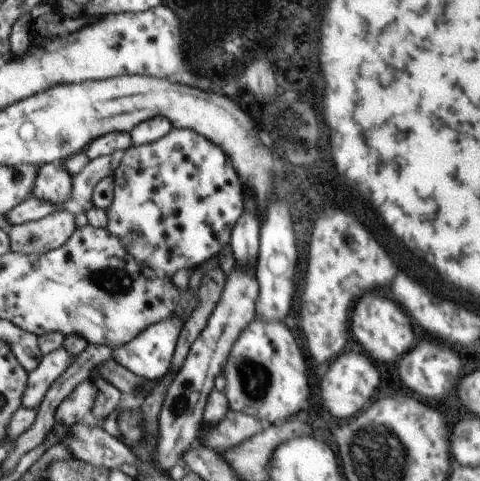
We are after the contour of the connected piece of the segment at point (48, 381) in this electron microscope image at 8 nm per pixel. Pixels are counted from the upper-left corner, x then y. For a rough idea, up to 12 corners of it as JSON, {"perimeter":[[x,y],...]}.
{"perimeter":[[66,348],[32,370],[22,408],[38,409],[50,386],[72,366]]}

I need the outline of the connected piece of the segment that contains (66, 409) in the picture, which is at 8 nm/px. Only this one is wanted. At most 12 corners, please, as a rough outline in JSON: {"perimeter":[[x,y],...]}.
{"perimeter":[[80,383],[56,408],[55,424],[82,423],[93,408],[97,388]]}

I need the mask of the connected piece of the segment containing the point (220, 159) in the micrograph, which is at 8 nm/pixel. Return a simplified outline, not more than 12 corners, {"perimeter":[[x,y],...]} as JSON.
{"perimeter":[[172,127],[124,151],[106,229],[172,278],[231,242],[244,186]]}

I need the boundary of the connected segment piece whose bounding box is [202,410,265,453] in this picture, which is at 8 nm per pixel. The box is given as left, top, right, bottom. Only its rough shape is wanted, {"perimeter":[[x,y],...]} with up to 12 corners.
{"perimeter":[[230,410],[202,430],[202,445],[224,453],[264,429],[260,419]]}

